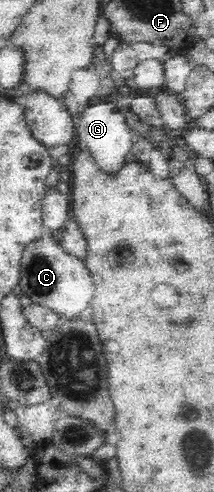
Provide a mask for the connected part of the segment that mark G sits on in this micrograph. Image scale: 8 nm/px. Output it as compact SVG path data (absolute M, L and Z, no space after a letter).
M95 97L87 106L76 122L76 141L74 148L87 151L93 157L94 163L105 175L117 176L123 168L131 148L135 144L132 139L131 128L127 126L125 118L117 110L117 104L111 104L108 98Z

